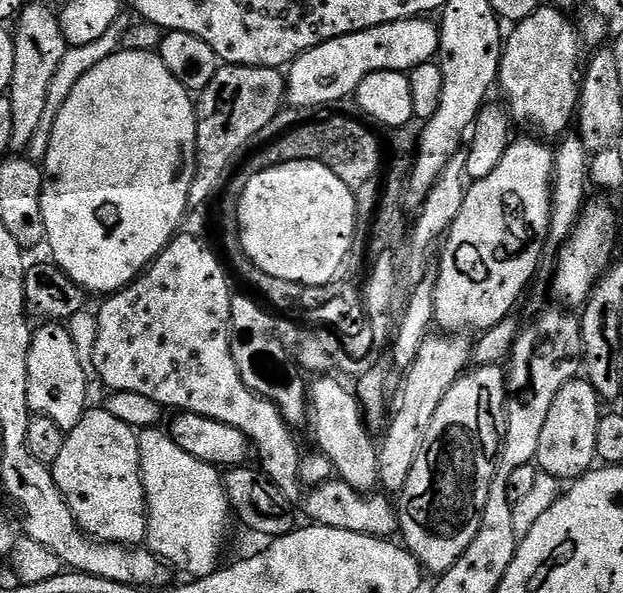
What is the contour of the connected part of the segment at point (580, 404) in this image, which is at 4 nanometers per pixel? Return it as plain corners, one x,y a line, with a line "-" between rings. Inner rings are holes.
586,379
565,383
549,407
549,419
541,431
541,443
537,443
535,461
542,472
553,476
560,483
570,483
590,473
597,458
597,423
601,416
601,402
597,391

